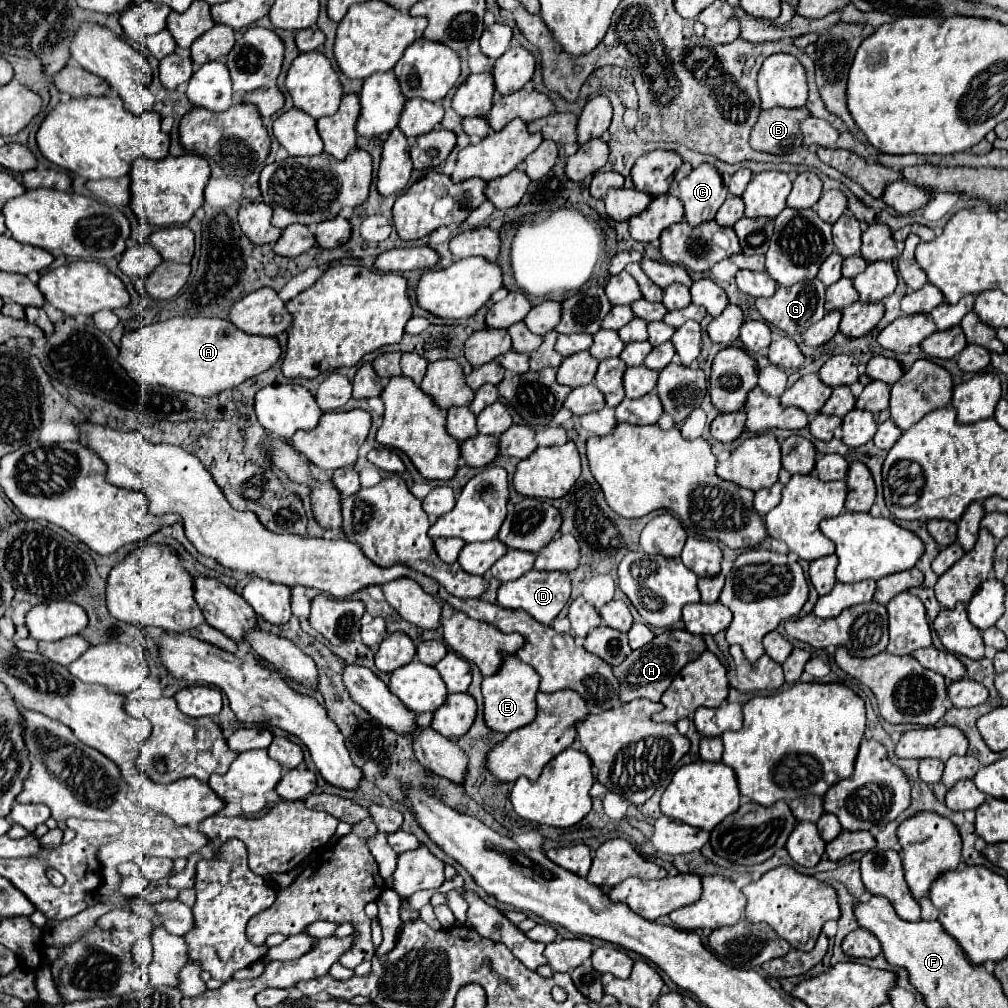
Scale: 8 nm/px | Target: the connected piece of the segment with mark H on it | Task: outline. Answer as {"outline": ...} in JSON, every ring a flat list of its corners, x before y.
{"outline":[[668,630,656,636,652,642,626,656,620,666,612,668,614,676,620,682,620,702,630,702,634,698,648,698,652,702,660,702,660,696,678,676,682,666,696,660,704,650,706,644,702,636,694,636,688,630]]}

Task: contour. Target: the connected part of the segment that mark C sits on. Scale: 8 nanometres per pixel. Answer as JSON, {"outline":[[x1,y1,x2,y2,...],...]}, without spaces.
{"outline":[[702,164,694,168,680,184,680,200,684,204,684,220,690,226,714,220,718,208,728,198,728,190,722,176,712,164]]}

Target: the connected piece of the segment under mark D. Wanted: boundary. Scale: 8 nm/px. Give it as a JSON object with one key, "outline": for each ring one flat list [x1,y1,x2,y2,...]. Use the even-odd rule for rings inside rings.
{"outline":[[530,570,528,574,524,574,524,578,518,578,514,582,504,582,498,590,498,604,502,608,526,610,532,618,536,618,540,624,546,624,546,626,550,626,552,620,560,614,568,598,570,598,570,578,564,572]]}

